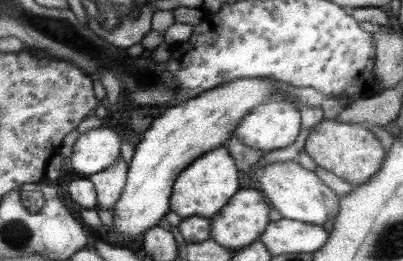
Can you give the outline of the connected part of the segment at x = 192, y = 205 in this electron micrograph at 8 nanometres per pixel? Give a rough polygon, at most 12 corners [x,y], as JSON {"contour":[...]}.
{"contour":[[214,148],[178,175],[172,210],[211,219],[240,190],[236,160]]}

